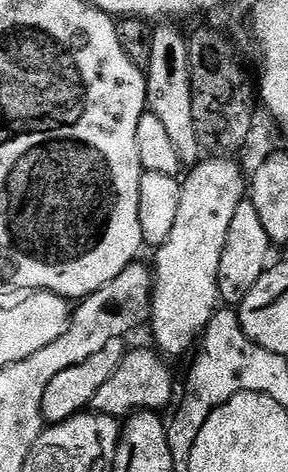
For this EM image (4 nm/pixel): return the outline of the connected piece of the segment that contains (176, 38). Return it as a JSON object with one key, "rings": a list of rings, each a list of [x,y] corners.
{"rings":[[[163,22],[158,25],[152,31],[151,41],[153,42],[153,54],[149,54],[149,66],[145,69],[145,75],[147,78],[147,107],[153,114],[157,114],[157,118],[161,118],[161,122],[165,125],[165,130],[169,130],[169,138],[173,138],[173,144],[177,146],[177,154],[183,160],[184,165],[194,166],[199,163],[201,159],[201,153],[199,153],[199,147],[201,147],[201,141],[199,139],[199,135],[197,134],[197,130],[193,126],[193,98],[191,97],[191,67],[189,66],[189,40],[185,35],[182,36],[181,33],[178,32],[177,29],[174,28],[174,23],[171,22]]]}

